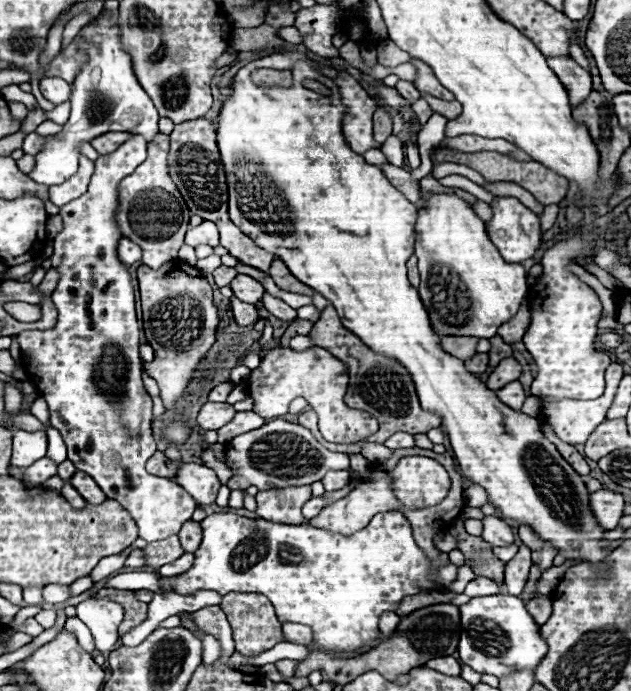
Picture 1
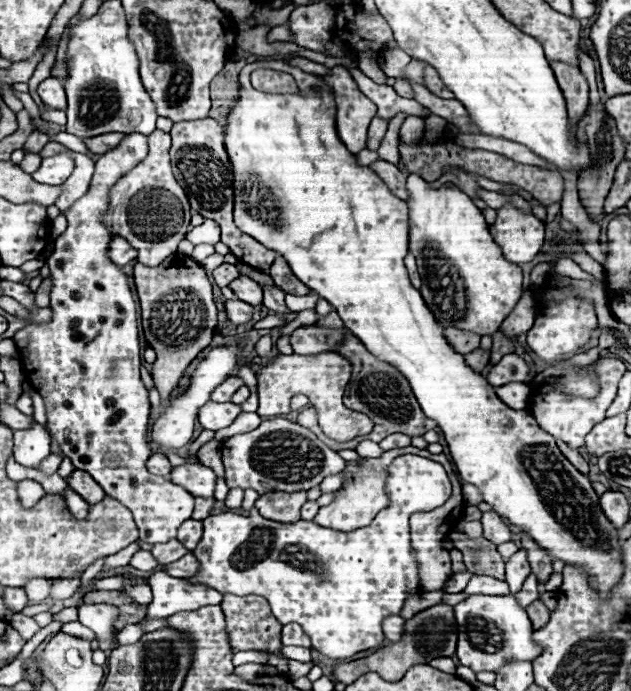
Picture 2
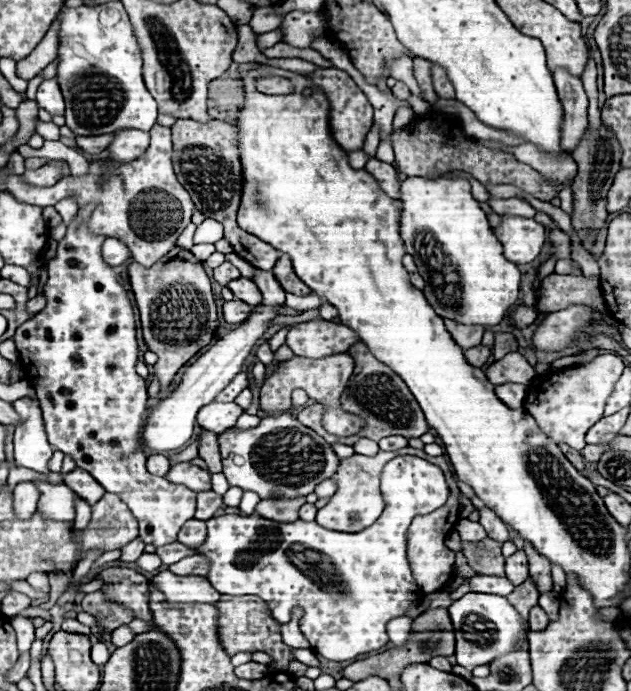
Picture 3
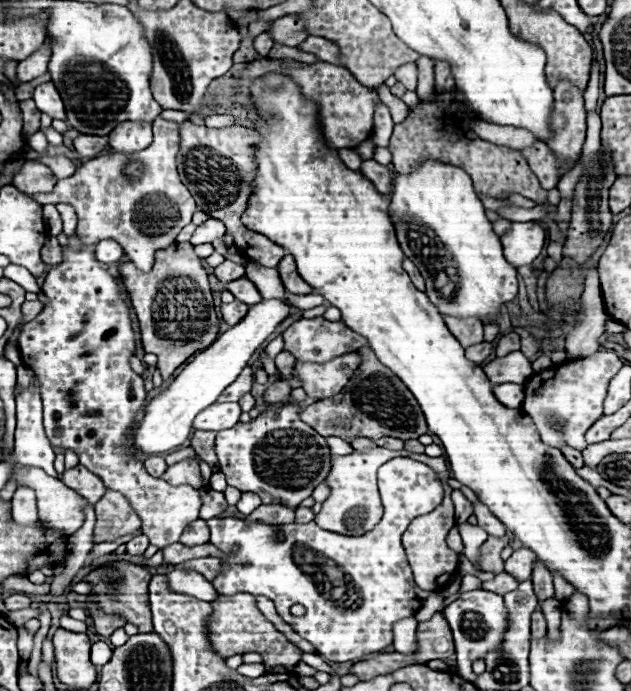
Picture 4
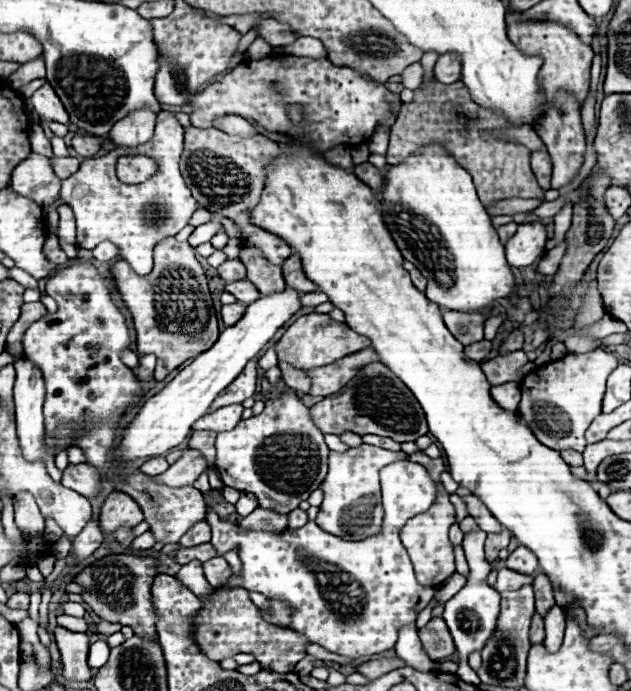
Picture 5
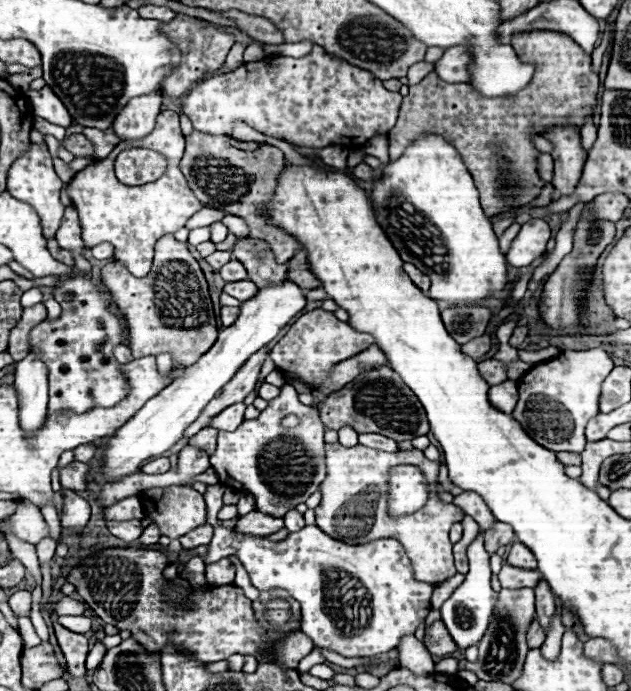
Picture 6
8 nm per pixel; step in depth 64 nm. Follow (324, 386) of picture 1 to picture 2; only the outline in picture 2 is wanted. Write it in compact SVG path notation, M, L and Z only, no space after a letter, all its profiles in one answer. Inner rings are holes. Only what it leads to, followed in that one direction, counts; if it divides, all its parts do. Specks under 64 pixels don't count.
M322 352L314 356L302 354L276 354L270 358L258 372L258 414L260 416L282 416L288 414L288 404L296 394L304 394L310 398L310 406L318 412L318 422L322 432L338 442L348 442L358 436L366 436L372 430L372 420L344 406L342 396L344 388L350 380L352 366L346 358L336 352Z

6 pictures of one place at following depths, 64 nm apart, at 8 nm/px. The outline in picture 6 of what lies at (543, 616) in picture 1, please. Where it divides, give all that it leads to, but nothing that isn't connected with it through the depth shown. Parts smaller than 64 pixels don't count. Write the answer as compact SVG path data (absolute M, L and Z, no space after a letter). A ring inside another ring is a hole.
M534 620L530 624L530 630L528 630L528 646L530 648L540 648L542 644L544 644L544 630L538 624L538 620Z

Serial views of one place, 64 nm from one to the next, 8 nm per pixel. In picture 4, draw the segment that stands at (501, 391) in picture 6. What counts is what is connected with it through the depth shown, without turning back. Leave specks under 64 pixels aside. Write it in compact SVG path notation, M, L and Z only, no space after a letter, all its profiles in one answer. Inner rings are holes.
M520 384L494 386L494 394L506 408L520 408L522 400L524 400L524 386L520 386Z

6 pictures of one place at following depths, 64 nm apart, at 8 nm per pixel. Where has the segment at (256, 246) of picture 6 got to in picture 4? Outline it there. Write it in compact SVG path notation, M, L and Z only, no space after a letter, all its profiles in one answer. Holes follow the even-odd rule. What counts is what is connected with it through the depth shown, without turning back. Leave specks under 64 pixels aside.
M246 260L246 278L254 282L264 300L284 300L286 290L276 268L270 270L252 260Z

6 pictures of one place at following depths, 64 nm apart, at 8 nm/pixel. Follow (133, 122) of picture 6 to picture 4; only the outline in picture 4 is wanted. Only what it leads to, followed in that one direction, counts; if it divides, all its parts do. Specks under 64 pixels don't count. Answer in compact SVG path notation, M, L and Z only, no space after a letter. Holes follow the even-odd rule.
M124 122L110 132L110 146L114 152L138 152L144 150L152 142L152 126L150 124L132 124Z

